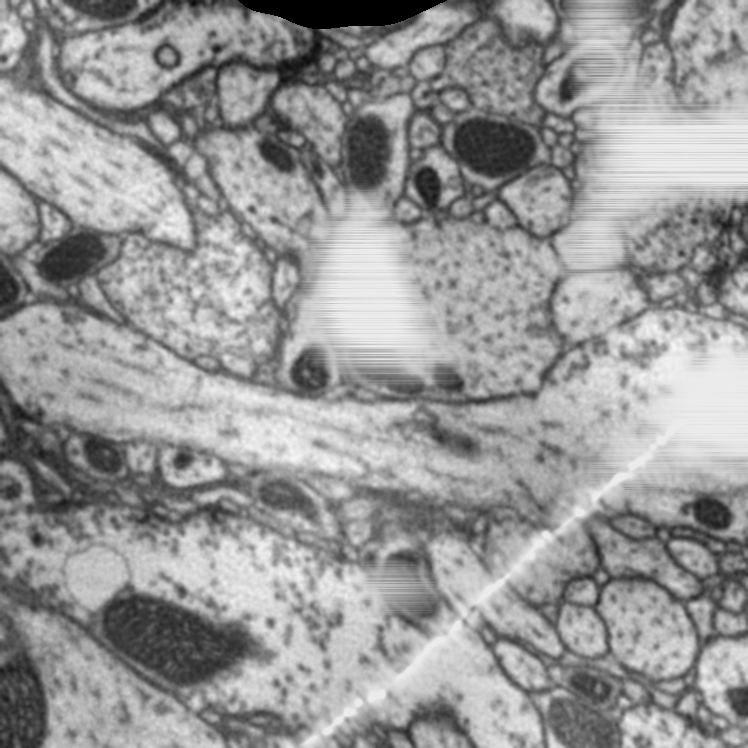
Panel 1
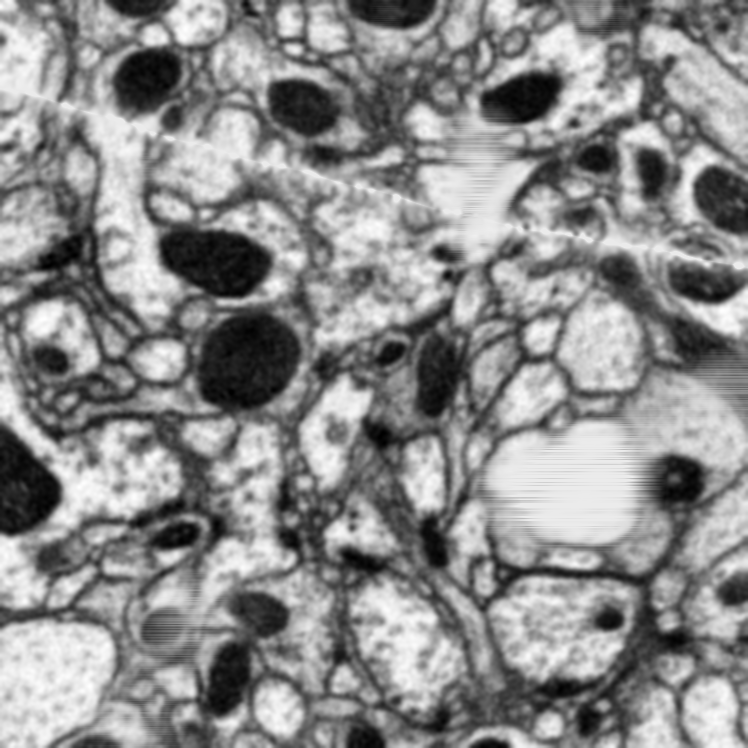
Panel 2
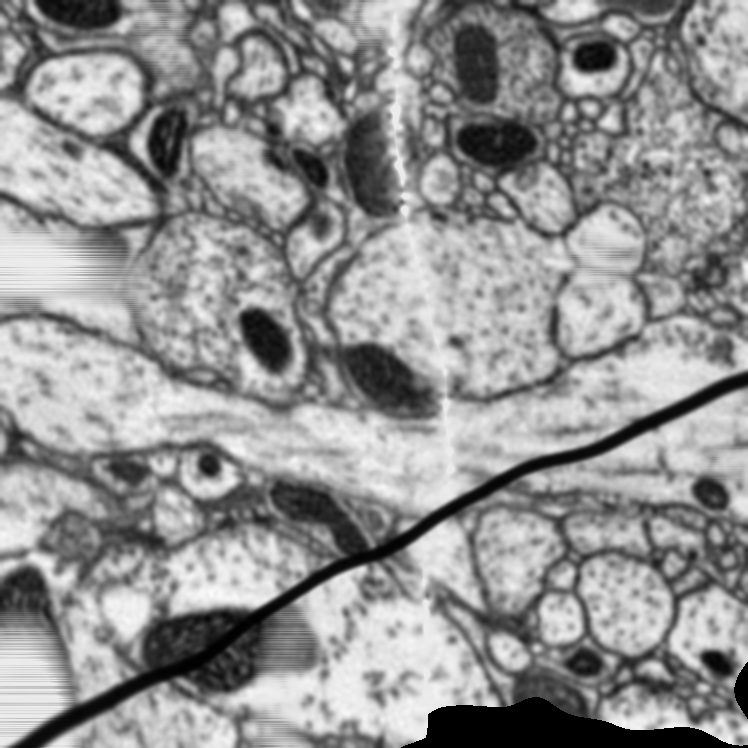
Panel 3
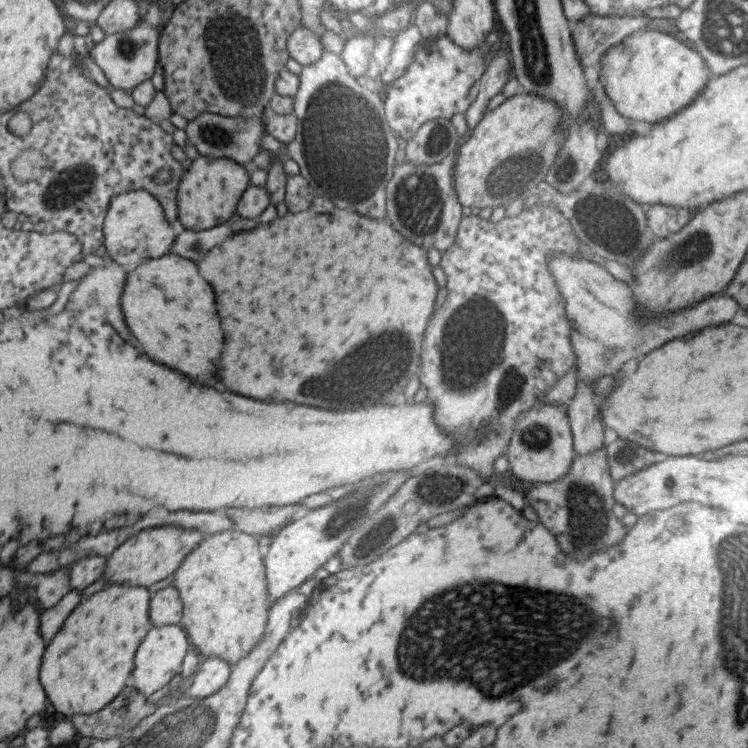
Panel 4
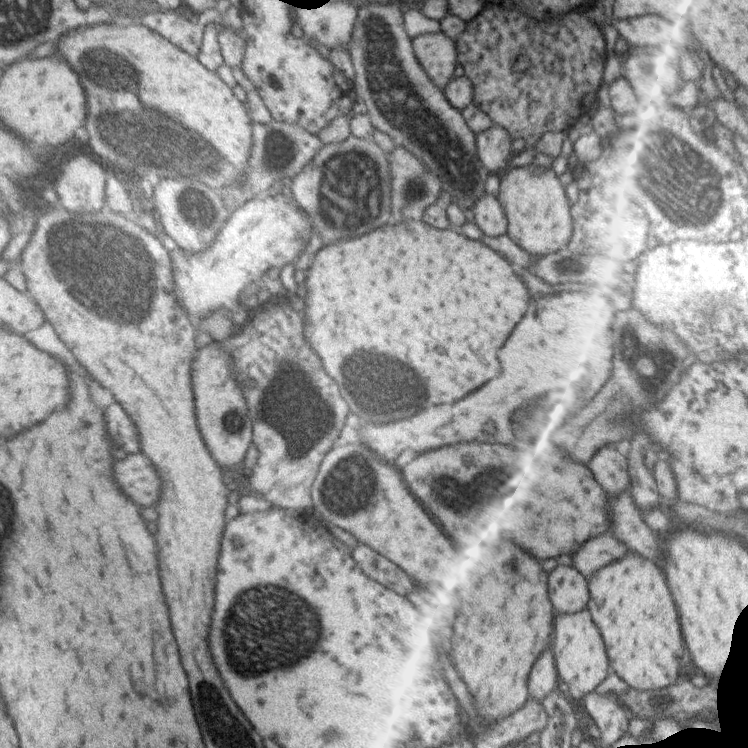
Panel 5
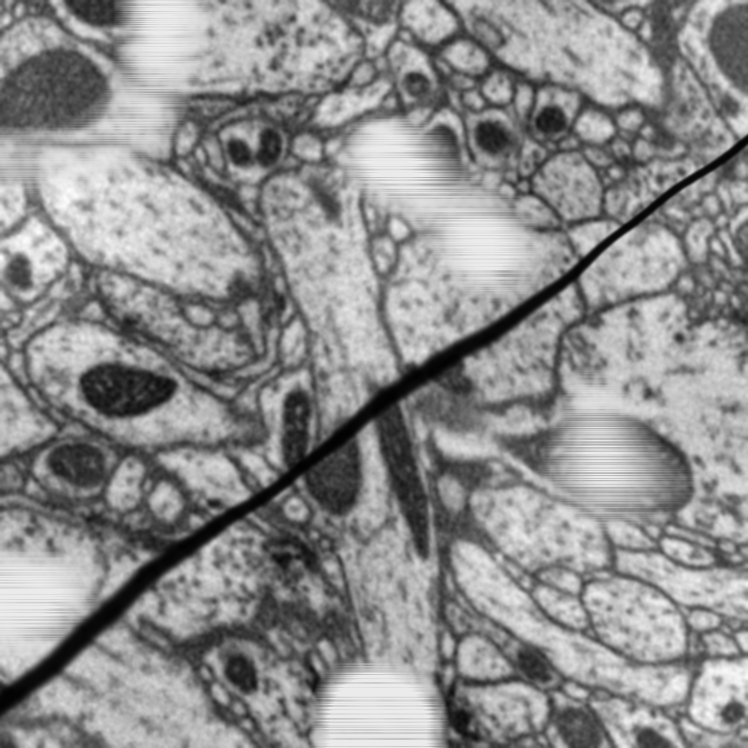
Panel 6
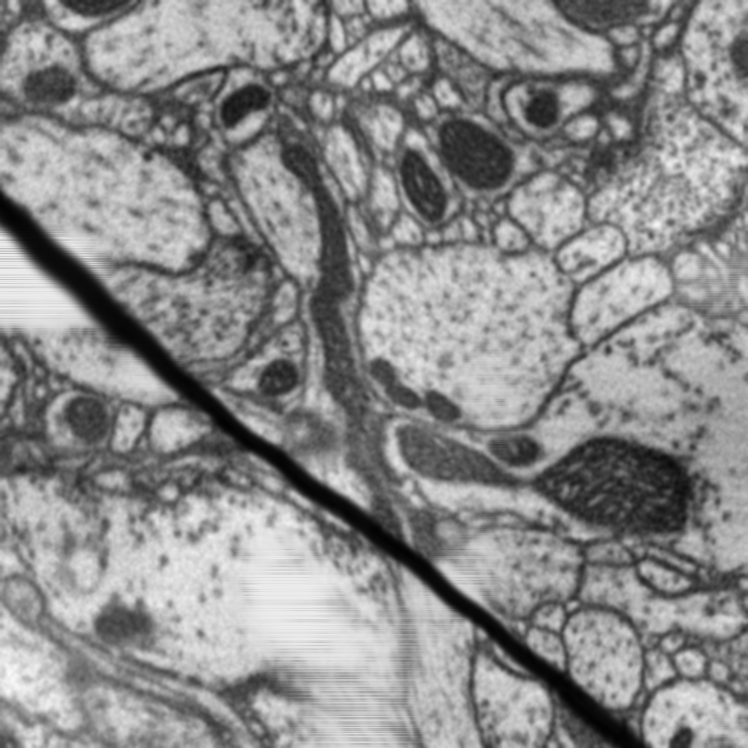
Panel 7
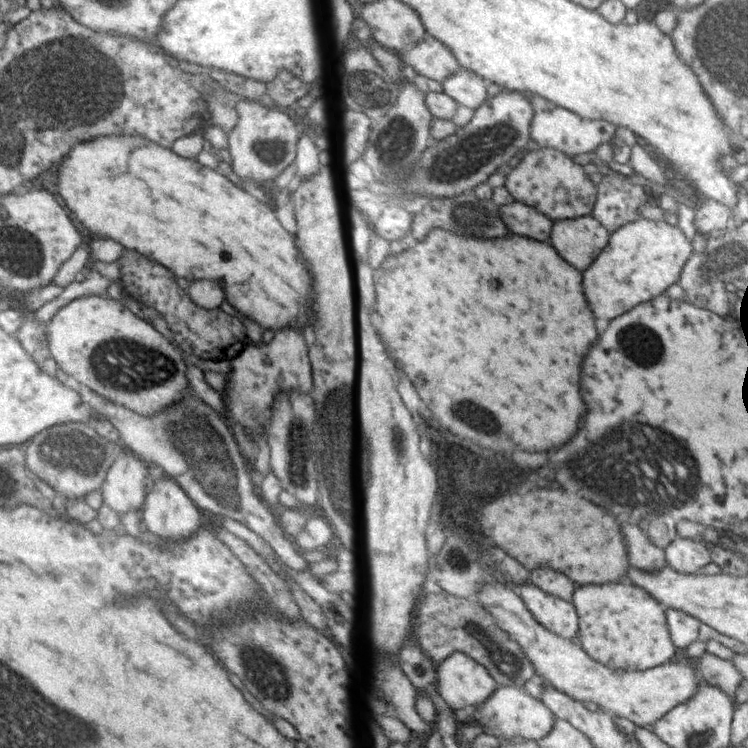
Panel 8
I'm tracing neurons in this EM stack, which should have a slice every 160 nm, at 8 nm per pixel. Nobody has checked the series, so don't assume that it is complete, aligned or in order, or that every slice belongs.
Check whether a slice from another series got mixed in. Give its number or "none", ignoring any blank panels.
2

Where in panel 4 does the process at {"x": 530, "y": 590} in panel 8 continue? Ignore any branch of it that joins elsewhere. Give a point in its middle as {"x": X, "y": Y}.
{"x": 159, "y": 657}

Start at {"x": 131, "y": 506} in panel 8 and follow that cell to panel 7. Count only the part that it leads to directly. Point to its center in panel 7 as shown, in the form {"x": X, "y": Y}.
{"x": 131, "y": 424}

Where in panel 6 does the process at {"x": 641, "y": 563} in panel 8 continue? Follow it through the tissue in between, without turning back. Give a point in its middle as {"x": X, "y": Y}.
{"x": 622, "y": 534}

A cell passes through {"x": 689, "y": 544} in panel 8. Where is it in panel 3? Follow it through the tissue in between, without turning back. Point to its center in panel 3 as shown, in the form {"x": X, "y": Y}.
{"x": 665, "y": 534}

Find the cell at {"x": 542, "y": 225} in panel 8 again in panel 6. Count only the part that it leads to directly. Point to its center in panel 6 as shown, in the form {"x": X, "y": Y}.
{"x": 527, "y": 209}

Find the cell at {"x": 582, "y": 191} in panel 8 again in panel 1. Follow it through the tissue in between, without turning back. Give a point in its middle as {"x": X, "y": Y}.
{"x": 541, "y": 200}

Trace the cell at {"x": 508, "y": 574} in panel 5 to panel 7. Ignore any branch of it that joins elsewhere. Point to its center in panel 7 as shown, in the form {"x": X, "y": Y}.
{"x": 518, "y": 570}

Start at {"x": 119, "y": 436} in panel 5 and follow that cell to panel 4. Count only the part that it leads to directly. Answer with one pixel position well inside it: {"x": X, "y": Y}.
{"x": 625, "y": 457}

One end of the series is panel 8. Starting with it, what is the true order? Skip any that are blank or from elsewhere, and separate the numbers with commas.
8, 6, 7, 1, 3, 4, 5

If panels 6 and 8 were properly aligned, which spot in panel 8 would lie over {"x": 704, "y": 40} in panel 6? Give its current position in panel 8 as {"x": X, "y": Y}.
{"x": 693, "y": 40}

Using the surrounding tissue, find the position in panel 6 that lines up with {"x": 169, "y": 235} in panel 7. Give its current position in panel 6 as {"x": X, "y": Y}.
{"x": 192, "y": 251}

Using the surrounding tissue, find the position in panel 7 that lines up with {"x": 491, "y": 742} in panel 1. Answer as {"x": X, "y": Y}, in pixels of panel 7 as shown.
{"x": 497, "y": 742}

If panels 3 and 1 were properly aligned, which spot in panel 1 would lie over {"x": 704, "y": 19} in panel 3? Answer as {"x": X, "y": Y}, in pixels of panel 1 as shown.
{"x": 696, "y": 25}

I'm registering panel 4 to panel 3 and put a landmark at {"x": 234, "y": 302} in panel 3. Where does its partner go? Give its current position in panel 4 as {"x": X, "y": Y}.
{"x": 512, "y": 292}

